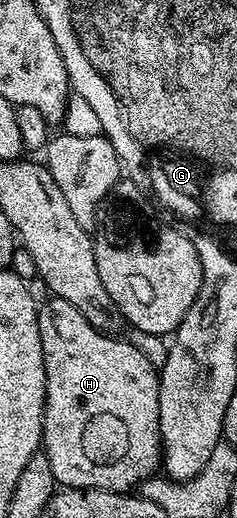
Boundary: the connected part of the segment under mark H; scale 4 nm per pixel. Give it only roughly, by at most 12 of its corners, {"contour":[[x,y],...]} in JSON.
{"contour":[[39,308],[43,454],[61,488],[162,463],[157,368]]}

